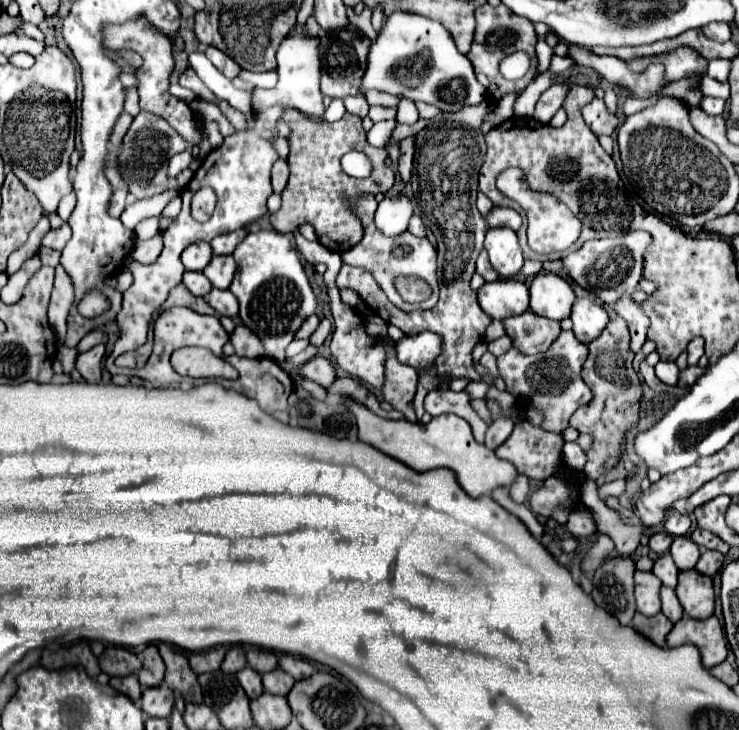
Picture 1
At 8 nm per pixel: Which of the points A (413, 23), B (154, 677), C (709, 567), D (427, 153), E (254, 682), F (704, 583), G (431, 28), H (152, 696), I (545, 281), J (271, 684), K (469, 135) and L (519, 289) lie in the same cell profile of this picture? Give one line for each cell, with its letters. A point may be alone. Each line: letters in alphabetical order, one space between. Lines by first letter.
A G
B
C
D K
E
F
H
I
J
L

